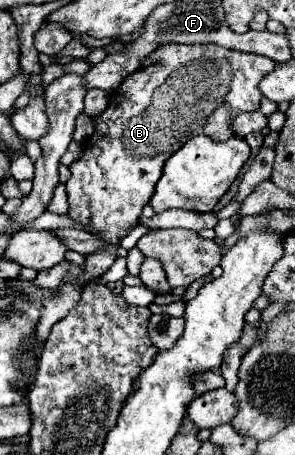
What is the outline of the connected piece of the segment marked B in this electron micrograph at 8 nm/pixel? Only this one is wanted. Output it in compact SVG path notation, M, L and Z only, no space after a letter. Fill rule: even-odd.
M166 44L164 48L158 48L156 52L152 52L150 60L154 60L156 64L136 70L132 76L128 76L120 84L120 92L116 88L108 96L108 108L100 116L94 118L94 134L88 138L84 154L76 162L70 164L72 176L66 182L66 194L70 202L68 218L74 222L80 222L82 226L88 226L94 236L100 236L100 240L108 244L108 250L104 248L104 252L84 256L86 262L84 262L84 272L80 274L80 278L72 282L72 286L64 284L56 288L56 296L44 302L40 320L36 324L36 332L16 352L16 362L18 364L30 362L30 370L32 370L32 374L24 376L24 384L26 384L24 392L28 392L28 386L34 380L34 372L38 368L38 356L48 340L48 332L52 324L62 320L74 308L76 300L80 300L80 292L84 284L102 276L114 264L118 256L116 252L112 252L112 248L116 248L116 244L120 244L120 240L138 224L142 208L148 204L150 196L154 194L154 186L162 176L162 168L168 156L180 150L182 144L186 144L192 136L198 136L198 134L210 136L212 140L230 140L234 136L232 120L242 112L252 112L260 108L262 92L258 84L266 74L270 74L276 68L276 62L270 58L228 50L216 44L196 44L196 46Z

